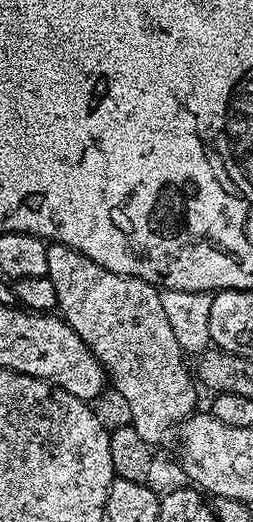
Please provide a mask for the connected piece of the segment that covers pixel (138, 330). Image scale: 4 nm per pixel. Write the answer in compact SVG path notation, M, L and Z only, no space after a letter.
M51 243L48 246L48 275L52 286L56 288L57 310L61 318L77 333L80 341L88 345L90 352L101 363L112 387L114 383L115 389L122 394L130 410L129 426L134 427L136 433L140 433L140 437L144 437L144 441L148 441L155 449L161 448L161 443L173 444L182 424L195 414L197 407L194 406L198 403L200 387L191 368L190 371L186 368L187 356L180 342L176 341L175 331L164 313L161 290L143 279L112 273L80 252L65 247L63 243Z

